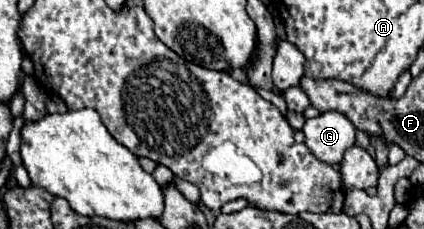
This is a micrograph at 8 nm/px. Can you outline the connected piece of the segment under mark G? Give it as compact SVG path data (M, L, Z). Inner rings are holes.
M337 111L321 113L315 119L307 119L303 133L309 151L327 165L339 165L345 151L355 145L353 123Z

